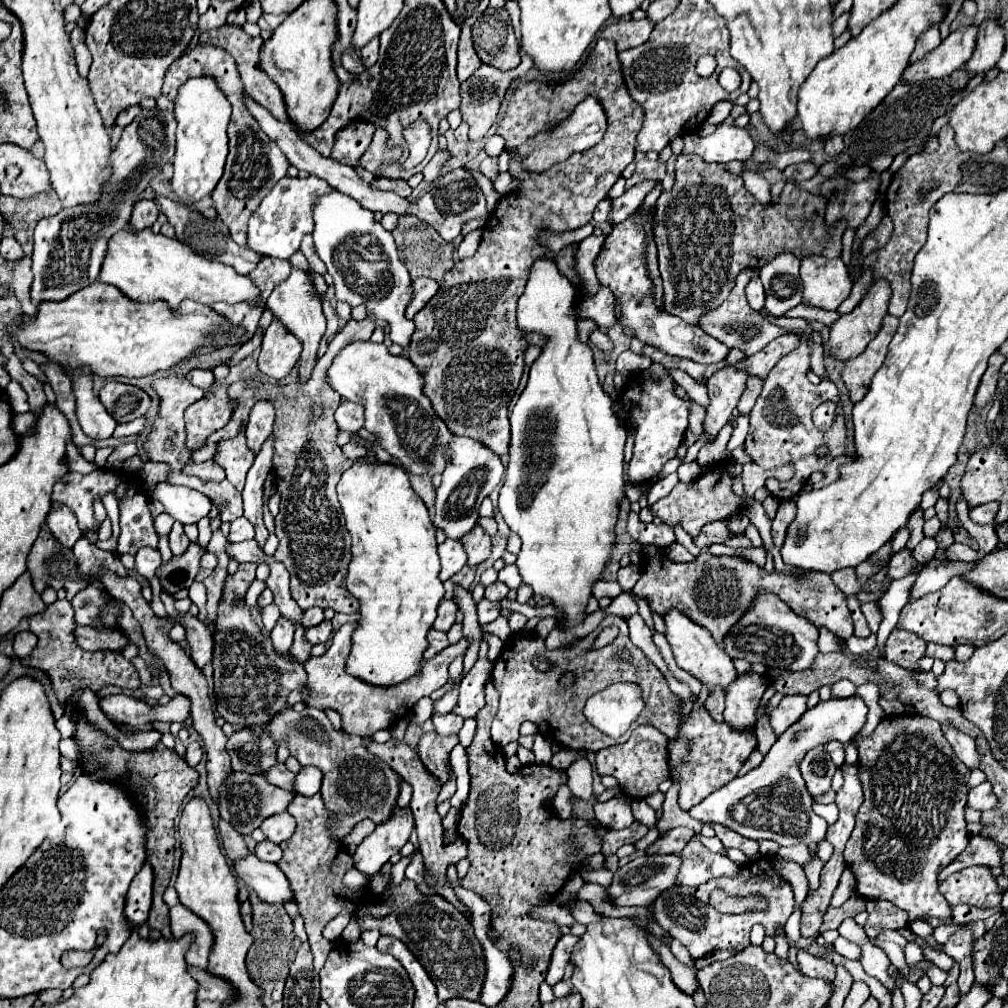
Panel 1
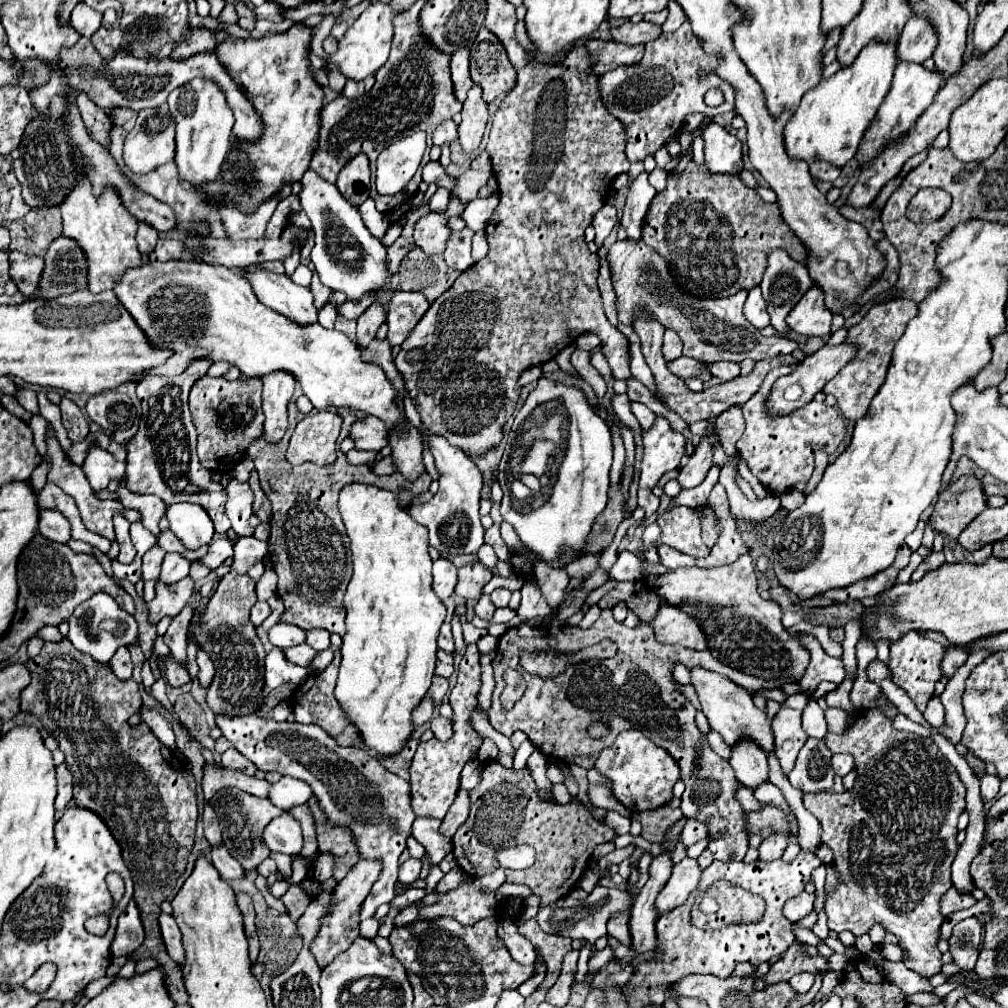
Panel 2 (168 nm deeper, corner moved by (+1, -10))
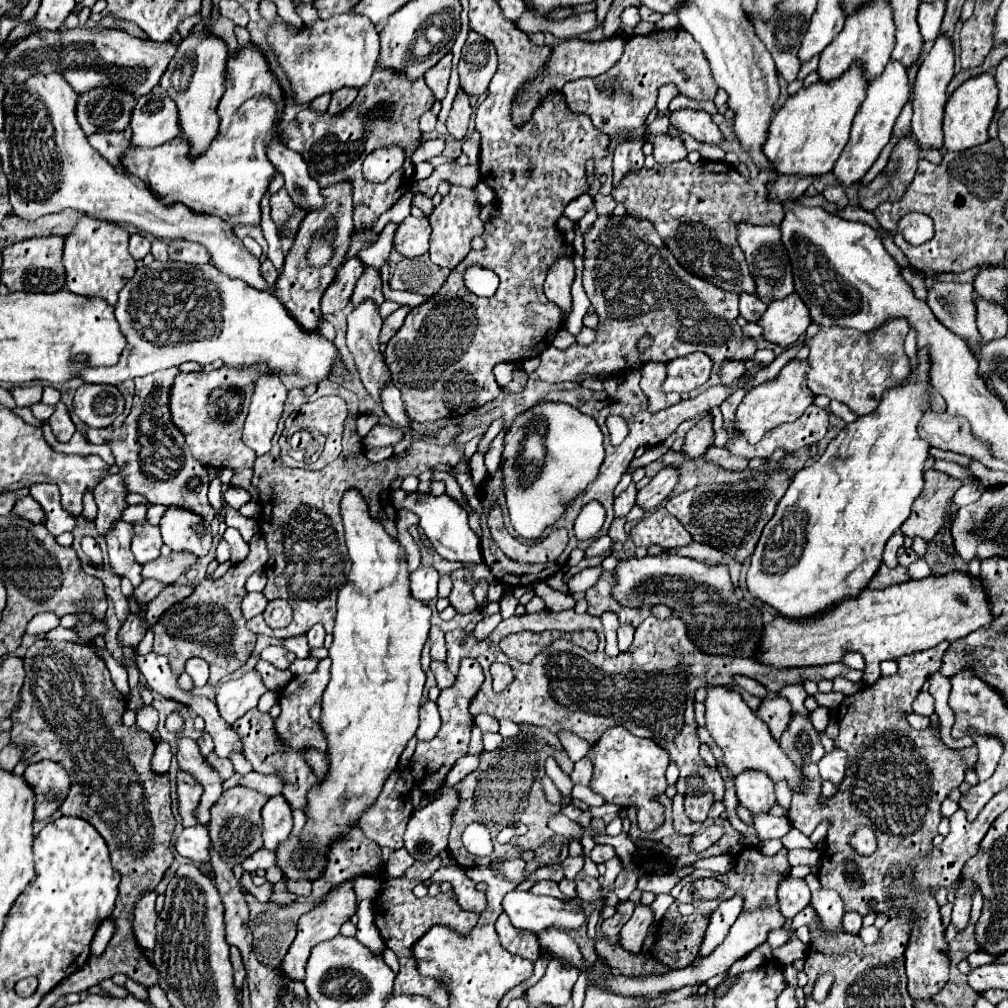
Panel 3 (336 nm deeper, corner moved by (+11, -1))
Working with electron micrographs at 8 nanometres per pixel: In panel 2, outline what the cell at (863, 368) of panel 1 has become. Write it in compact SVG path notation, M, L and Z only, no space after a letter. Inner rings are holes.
M896 299L896 301L888 301L884 305L874 305L860 323L852 325L848 329L848 337L846 341L856 343L858 355L854 357L854 361L850 361L846 367L842 367L842 371L824 387L824 393L832 393L836 395L838 407L842 411L842 415L846 419L860 419L866 415L870 401L874 399L874 395L878 393L878 387L882 385L884 377L886 377L886 369L892 357L892 349L896 345L896 341L902 337L908 321L912 317L916 317L918 307L914 301L910 299Z

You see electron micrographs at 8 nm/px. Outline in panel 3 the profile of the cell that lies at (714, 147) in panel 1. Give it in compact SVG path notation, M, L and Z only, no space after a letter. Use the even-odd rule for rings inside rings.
M680 108L670 114L670 124L678 128L680 132L690 134L692 138L704 142L704 144L718 144L722 142L722 134L718 126L712 122L710 114L704 110L690 110Z

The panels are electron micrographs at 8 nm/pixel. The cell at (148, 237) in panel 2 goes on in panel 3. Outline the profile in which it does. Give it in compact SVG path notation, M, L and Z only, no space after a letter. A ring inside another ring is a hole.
M140 234L130 236L130 254L134 260L142 260L150 252L150 240L146 240Z

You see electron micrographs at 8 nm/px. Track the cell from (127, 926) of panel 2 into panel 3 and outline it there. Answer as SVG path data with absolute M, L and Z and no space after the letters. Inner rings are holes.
M104 920L104 922L100 924L100 928L96 930L94 940L92 940L92 946L90 946L90 954L92 954L92 956L100 956L100 954L104 952L108 940L112 938L112 932L114 932L112 920Z

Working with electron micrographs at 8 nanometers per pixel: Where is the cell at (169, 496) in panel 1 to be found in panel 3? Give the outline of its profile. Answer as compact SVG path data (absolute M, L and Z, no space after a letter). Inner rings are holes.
M168 508L160 520L160 530L164 544L174 552L190 552L196 558L202 558L212 548L212 528L194 512Z

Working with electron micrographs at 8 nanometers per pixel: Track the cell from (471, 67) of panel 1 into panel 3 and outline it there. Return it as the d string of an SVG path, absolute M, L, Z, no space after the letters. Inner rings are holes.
M446 54L434 68L430 68L424 74L424 80L428 88L434 92L436 100L442 100L446 96L446 86L450 80L450 66L452 66L452 54Z

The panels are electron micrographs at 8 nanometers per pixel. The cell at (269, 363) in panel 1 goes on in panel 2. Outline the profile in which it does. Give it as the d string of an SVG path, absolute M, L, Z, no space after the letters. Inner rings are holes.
M274 371L262 377L262 409L266 415L264 433L268 441L278 441L288 429L288 401L294 393L294 375L286 371Z

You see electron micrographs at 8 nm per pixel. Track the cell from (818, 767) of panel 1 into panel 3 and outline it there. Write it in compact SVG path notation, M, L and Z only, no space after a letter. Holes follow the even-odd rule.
M794 714L778 742L782 750L788 754L788 758L800 768L810 762L818 762L824 756L818 732L814 730L812 722L802 714Z

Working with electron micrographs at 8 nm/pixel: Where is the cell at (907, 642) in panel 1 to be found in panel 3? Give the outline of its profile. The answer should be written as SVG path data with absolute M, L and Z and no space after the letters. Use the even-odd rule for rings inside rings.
M950 642L936 648L902 656L898 660L898 674L878 678L872 686L864 686L852 696L846 696L838 708L840 734L834 740L836 748L846 750L848 768L838 792L826 802L818 804L820 784L812 792L792 798L790 822L800 832L814 832L820 820L832 820L822 852L822 870L818 880L822 888L836 890L844 900L844 910L856 910L860 916L868 912L898 916L906 908L916 910L916 922L906 948L908 994L912 1000L932 1000L948 982L950 958L944 926L938 904L932 892L920 892L908 876L904 876L904 860L932 850L932 838L938 834L940 804L952 788L964 782L972 758L964 750L950 750L936 736L934 730L914 730L904 714L913 712L912 704L930 674L942 666L942 656ZM858 826L870 826L878 838L878 850L872 856L860 856L848 846L848 838Z

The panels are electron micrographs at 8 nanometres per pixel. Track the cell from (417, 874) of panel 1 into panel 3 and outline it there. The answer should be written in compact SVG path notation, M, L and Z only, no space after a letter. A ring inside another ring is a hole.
M400 848L400 850L394 850L386 862L386 872L388 876L402 876L410 866L414 864L412 856L408 856L406 848Z

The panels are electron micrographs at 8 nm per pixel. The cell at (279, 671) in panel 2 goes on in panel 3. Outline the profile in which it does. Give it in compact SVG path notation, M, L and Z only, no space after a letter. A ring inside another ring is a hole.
M256 670L246 672L240 678L232 678L216 686L216 706L220 716L234 724L240 716L244 716L248 710L256 708L258 698L264 694L264 684Z

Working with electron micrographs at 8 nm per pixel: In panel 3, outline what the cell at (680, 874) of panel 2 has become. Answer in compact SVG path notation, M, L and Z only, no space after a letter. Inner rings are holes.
M636 906L634 916L620 930L620 940L618 940L620 946L630 954L638 954L644 944L650 922L652 922L650 906Z

